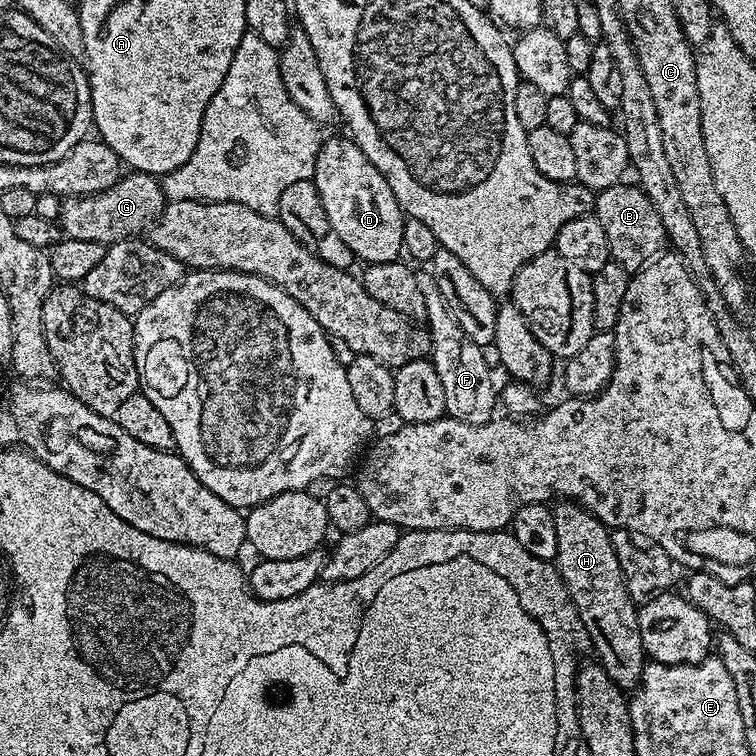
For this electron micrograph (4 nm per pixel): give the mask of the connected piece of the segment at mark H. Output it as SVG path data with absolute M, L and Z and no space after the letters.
M560 502L552 508L554 527L558 529L558 554L554 561L560 570L560 577L576 608L578 618L582 622L587 639L592 639L592 648L596 651L595 659L610 674L610 678L619 688L635 690L640 684L642 670L646 663L642 634L638 634L638 604L628 593L628 587L622 574L622 566L618 566L618 554L612 545L612 533L596 516L590 515L586 509L575 502Z

